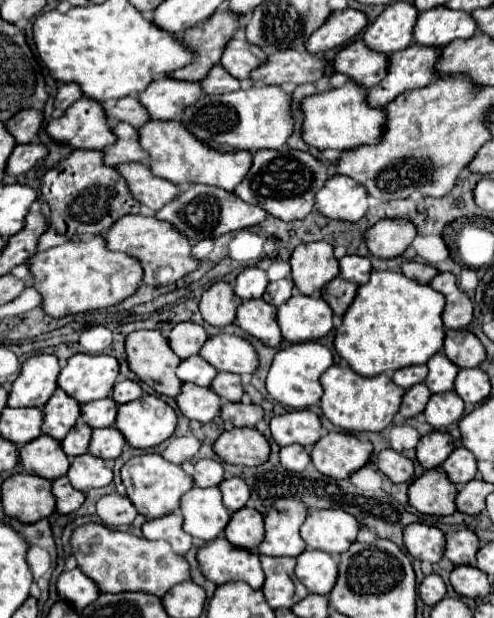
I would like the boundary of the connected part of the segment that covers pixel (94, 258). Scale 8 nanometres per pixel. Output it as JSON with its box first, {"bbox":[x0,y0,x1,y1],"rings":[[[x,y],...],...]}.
{"bbox":[29,236,143,318],"rings":[[[103,236],[69,238],[61,246],[37,252],[29,258],[29,268],[33,272],[33,286],[43,296],[43,310],[53,318],[115,306],[133,296],[143,280],[141,262],[123,252],[107,252]]]}

